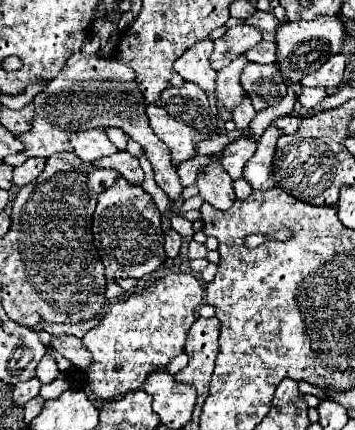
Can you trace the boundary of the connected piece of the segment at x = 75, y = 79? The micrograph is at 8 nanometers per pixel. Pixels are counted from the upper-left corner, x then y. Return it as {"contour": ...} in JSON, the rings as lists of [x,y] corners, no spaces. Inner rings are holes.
{"contour":[[[74,53],[66,61],[66,69],[62,69],[60,75],[52,79],[40,95],[34,97],[32,107],[32,129],[16,135],[18,139],[22,139],[22,153],[26,157],[50,157],[54,153],[71,152],[73,149],[70,145],[70,135],[82,129],[120,127],[146,149],[148,159],[154,167],[156,183],[174,203],[174,212],[180,211],[184,202],[181,194],[183,186],[176,173],[176,167],[170,163],[168,147],[156,137],[156,133],[148,125],[146,105],[142,93],[134,83],[134,71],[130,71],[126,65],[120,65],[114,59],[98,59],[96,55]]]}

